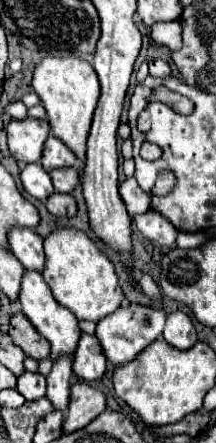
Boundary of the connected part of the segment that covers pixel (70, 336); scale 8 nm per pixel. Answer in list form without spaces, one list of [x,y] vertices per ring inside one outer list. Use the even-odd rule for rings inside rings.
[[[24,271],[22,275],[22,289],[18,295],[18,301],[22,305],[22,313],[30,319],[30,323],[36,327],[36,331],[40,335],[44,335],[50,345],[52,345],[52,359],[58,353],[68,353],[72,355],[76,349],[76,343],[80,339],[80,329],[78,329],[78,319],[74,317],[74,313],[70,313],[66,307],[62,307],[54,297],[50,287],[46,285],[46,281],[42,279],[42,275],[38,271]]]

